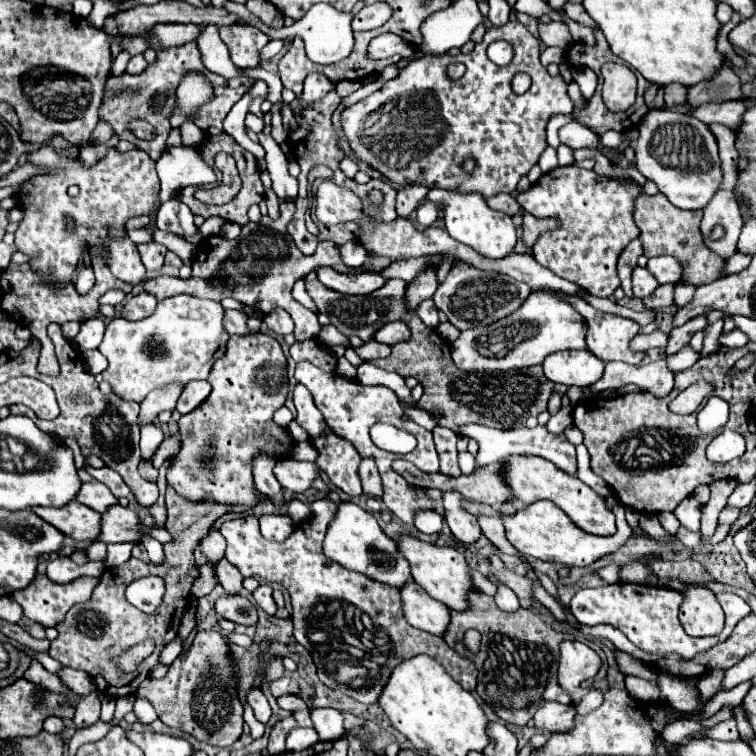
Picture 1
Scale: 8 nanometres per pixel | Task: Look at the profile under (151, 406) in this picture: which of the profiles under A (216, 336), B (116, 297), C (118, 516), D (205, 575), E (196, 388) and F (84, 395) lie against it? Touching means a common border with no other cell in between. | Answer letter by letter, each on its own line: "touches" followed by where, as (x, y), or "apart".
A: touches (160, 388)
B: apart
C: apart
D: apart
E: touches (178, 397)
F: touches (137, 415)

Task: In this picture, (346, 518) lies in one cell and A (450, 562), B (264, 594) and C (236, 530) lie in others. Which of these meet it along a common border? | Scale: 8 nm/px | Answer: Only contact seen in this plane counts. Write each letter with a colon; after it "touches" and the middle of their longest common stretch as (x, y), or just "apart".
A: touches (404, 558)
B: apart
C: touches (343, 565)

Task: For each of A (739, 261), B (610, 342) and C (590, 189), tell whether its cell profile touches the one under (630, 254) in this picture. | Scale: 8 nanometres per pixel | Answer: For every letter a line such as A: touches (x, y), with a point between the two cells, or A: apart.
A: apart
B: apart
C: touches (616, 260)

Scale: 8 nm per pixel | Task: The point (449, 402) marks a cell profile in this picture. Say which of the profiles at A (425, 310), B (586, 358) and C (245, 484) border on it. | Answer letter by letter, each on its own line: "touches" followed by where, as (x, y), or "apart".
A: touches (423, 321)
B: touches (547, 377)
C: apart

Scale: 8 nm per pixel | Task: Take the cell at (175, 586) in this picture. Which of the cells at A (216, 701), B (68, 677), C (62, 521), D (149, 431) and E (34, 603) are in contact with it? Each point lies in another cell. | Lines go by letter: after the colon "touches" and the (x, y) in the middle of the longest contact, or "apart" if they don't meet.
A: touches (140, 683)
B: touches (85, 672)
C: apart
D: apart
E: touches (79, 602)

